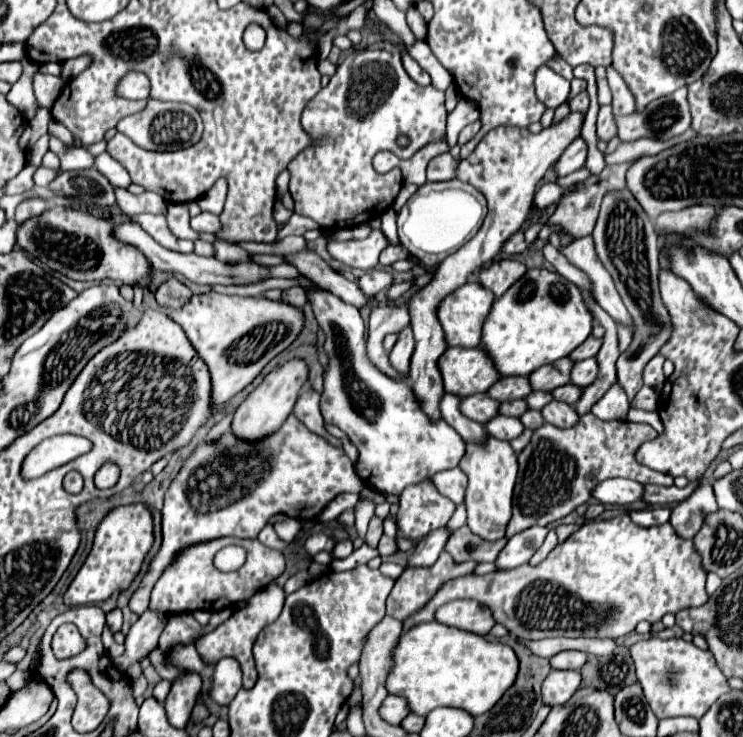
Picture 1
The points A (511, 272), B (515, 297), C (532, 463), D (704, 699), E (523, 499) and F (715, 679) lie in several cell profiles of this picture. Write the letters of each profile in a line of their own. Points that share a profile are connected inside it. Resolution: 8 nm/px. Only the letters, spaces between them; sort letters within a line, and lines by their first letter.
A
B
C E
D F

